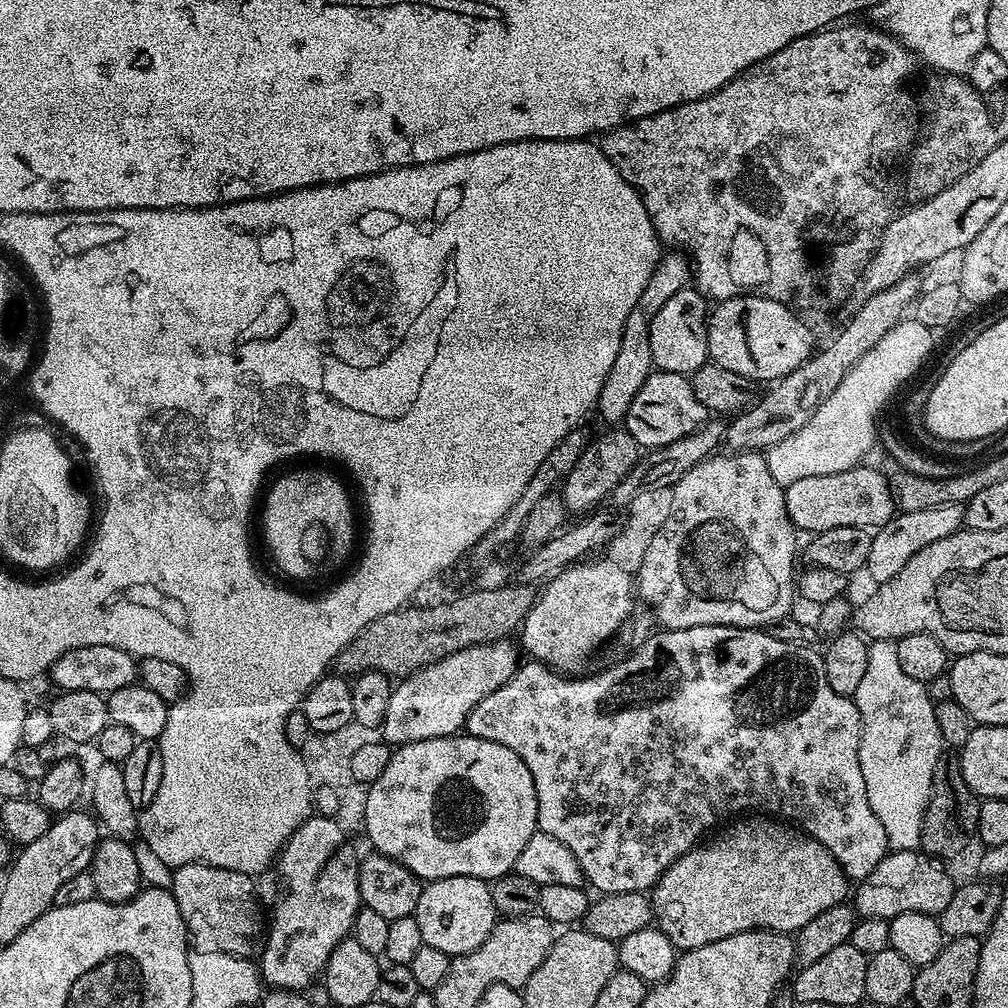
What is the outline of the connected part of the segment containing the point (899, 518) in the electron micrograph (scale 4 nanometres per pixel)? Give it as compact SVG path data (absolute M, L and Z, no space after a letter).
M947 504L941 508L927 508L926 510L914 510L913 512L897 511L892 519L888 520L880 528L875 529L866 572L872 575L873 585L885 584L918 554L930 542L938 542L938 538L946 538L950 534L961 531L965 527L964 505Z

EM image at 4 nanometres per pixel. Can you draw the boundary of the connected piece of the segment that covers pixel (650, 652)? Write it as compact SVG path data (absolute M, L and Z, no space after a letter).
M694 626L657 631L649 635L635 652L609 668L595 672L593 676L566 676L539 662L524 662L505 684L494 690L494 694L486 694L486 698L470 710L466 732L469 736L486 738L506 746L506 750L514 750L514 754L526 762L526 770L530 770L530 778L534 778L538 798L537 829L550 834L550 838L558 838L558 842L562 842L562 846L578 858L585 881L589 885L592 883L597 893L647 893L656 887L673 862L701 843L700 835L710 831L716 820L747 813L744 812L747 808L761 808L764 811L761 813L783 818L807 832L822 842L830 854L834 854L849 881L859 882L865 880L874 866L878 866L878 862L888 855L888 835L882 822L878 822L878 814L870 810L870 798L866 798L866 778L862 778L860 765L860 731L864 723L860 720L858 706L853 697L834 694L830 682L826 682L823 655L814 649L802 644L778 642L778 638L758 628Z

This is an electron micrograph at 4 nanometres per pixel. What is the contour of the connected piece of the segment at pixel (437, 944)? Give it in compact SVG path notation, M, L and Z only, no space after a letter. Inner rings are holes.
M473 876L427 881L421 887L414 915L424 942L453 958L478 950L494 930L498 919L489 881Z

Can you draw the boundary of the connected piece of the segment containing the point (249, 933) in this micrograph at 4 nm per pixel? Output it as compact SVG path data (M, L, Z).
M204 863L177 865L172 876L169 891L182 913L189 943L195 951L213 949L240 958L259 957L266 939L266 920L262 918L253 877Z

